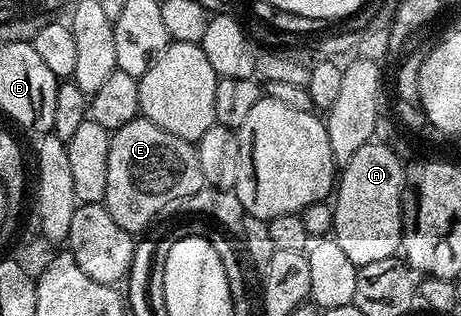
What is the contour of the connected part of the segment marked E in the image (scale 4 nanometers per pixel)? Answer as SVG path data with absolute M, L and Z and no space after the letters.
M142 117L113 132L109 145L105 205L121 229L138 233L167 211L169 201L189 197L204 185L195 147L188 140L173 137L173 133L165 133L161 125L153 125L153 121Z

